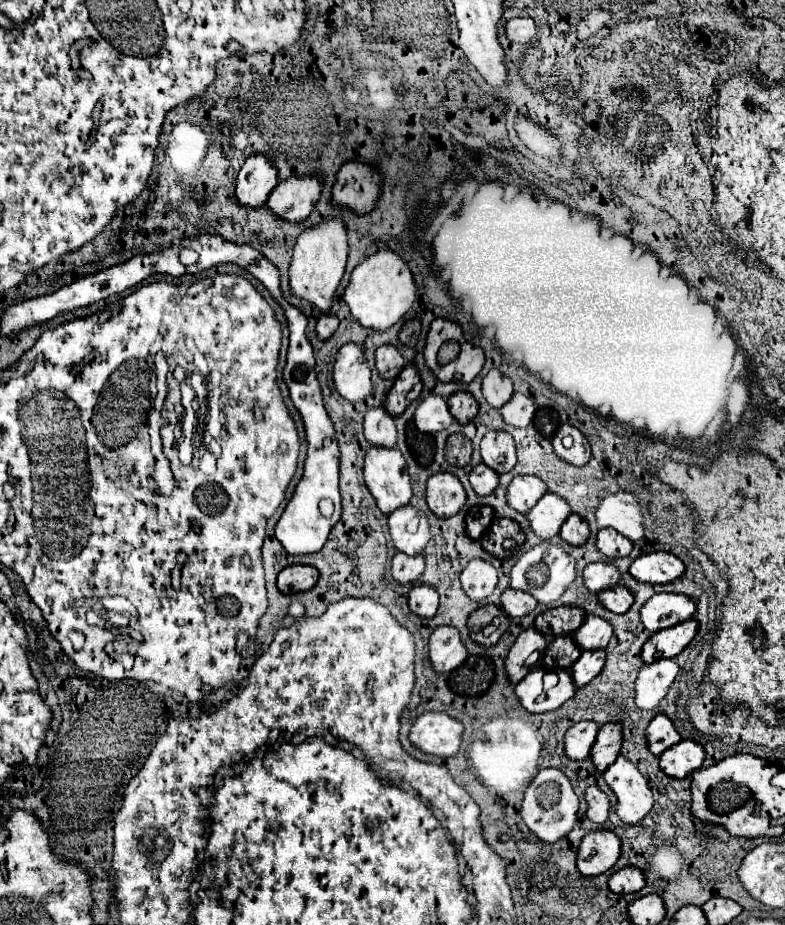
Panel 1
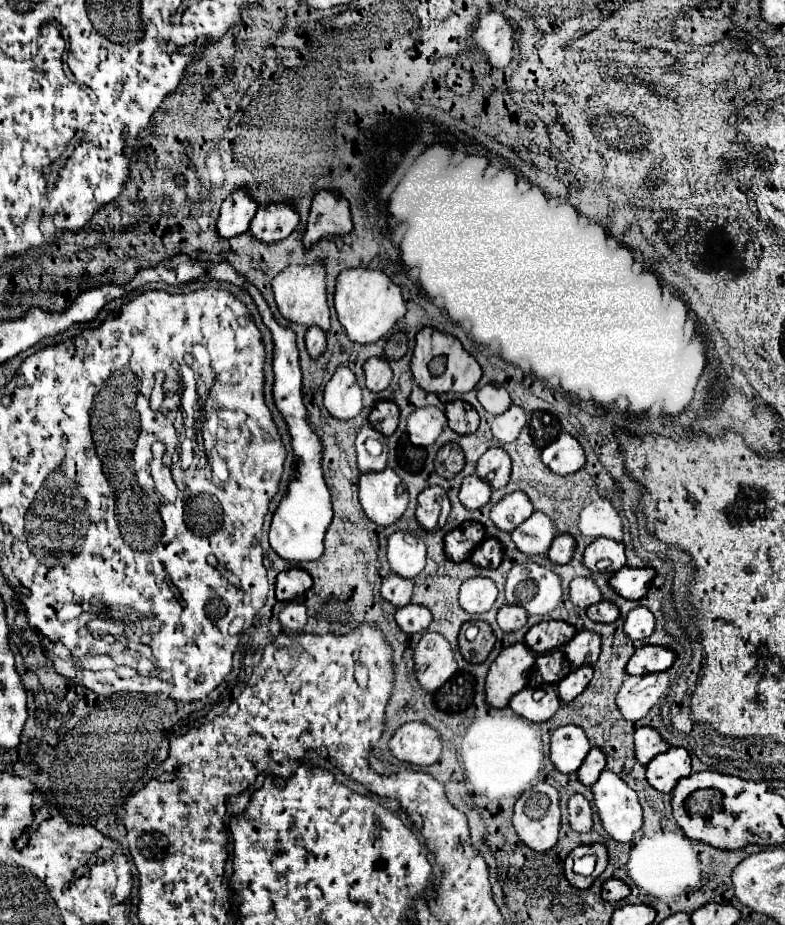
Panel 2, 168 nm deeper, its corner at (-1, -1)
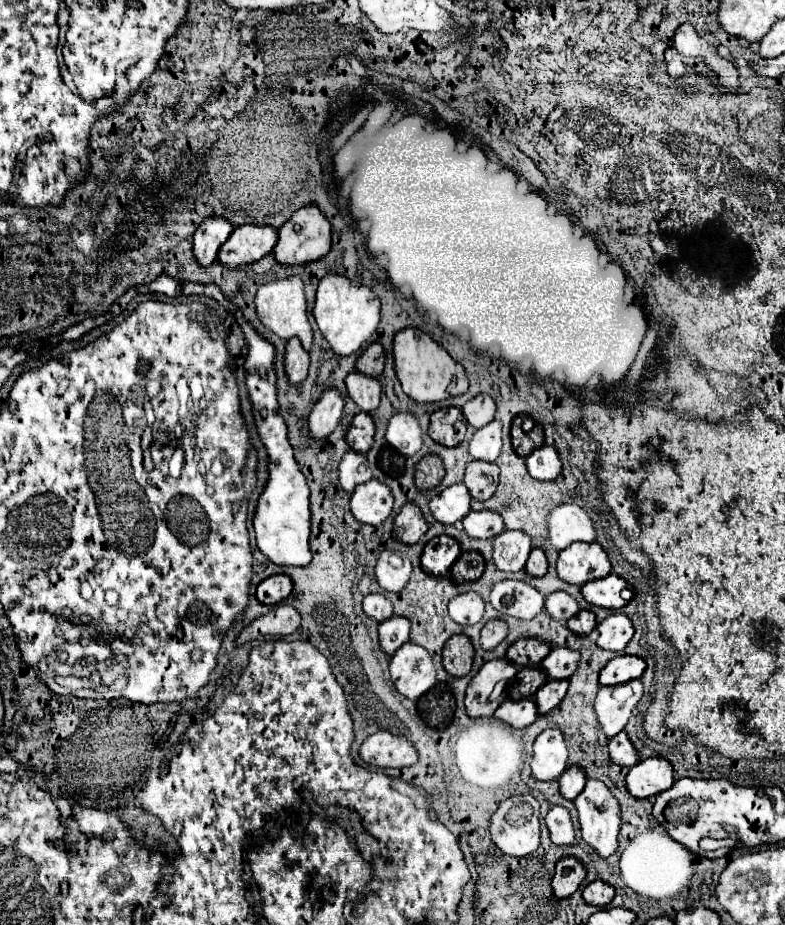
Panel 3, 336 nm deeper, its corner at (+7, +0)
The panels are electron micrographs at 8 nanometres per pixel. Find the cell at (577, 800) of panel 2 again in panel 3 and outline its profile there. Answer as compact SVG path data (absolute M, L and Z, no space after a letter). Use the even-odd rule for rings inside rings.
M552 807L546 815L546 825L550 831L550 841L558 847L572 845L574 841L574 827L570 821L570 815L564 807Z

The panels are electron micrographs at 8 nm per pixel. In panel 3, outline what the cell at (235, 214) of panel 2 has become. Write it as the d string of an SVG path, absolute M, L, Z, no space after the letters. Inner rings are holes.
M208 217L198 227L198 231L192 235L192 251L200 267L206 267L216 261L218 247L230 237L232 229L234 227L222 217Z

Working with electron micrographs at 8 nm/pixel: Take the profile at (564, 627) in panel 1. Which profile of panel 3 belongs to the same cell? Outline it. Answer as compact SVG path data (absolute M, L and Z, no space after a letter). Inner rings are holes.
M518 639L510 645L506 659L518 667L538 667L540 661L550 653L550 645L538 639Z

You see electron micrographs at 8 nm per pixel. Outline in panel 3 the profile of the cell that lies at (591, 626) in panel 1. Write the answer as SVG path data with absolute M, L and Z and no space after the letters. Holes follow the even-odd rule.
M554 647L548 657L540 663L540 667L546 667L546 675L550 675L550 679L568 679L578 667L578 657L578 651Z

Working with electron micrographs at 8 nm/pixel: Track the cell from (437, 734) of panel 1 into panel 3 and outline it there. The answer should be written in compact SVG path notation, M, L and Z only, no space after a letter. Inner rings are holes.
M378 731L370 735L360 745L360 757L364 763L374 767L398 767L398 769L418 761L414 745L388 731Z

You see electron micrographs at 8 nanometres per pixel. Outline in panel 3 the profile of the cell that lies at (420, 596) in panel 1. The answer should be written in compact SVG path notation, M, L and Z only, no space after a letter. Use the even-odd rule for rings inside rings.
M392 617L378 627L378 633L382 651L386 651L386 655L392 657L394 651L400 649L410 637L410 621L404 617Z

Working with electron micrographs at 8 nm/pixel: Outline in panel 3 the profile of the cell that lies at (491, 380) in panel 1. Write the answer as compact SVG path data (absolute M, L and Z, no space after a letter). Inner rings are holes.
M476 395L472 401L462 405L462 415L466 417L466 423L474 429L480 429L488 425L494 419L496 403L488 395Z

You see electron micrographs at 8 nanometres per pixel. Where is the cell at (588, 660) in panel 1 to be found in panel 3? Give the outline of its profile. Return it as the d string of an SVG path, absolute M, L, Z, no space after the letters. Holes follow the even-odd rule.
M566 679L546 683L546 687L542 687L542 691L538 691L538 695L534 695L534 701L538 703L538 715L546 715L550 709L554 709L566 695L566 689L568 689Z

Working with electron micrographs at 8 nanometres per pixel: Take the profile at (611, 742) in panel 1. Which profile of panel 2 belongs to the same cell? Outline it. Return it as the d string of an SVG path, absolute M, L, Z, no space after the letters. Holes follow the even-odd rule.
M592 748L588 752L582 768L578 770L580 782L586 784L586 786L592 786L598 780L600 772L604 770L604 766L606 766L606 756L602 756L602 750L600 748Z

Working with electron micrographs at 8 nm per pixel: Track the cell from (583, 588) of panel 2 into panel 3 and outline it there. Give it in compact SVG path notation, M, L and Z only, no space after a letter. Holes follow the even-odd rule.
M556 591L552 595L546 597L544 601L544 611L552 617L552 619L558 619L558 621L566 621L570 619L572 615L576 615L580 609L578 609L578 603L564 591Z

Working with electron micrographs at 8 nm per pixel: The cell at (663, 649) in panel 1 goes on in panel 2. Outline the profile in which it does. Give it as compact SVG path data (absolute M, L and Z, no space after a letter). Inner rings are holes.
M644 644L640 646L634 656L630 658L626 672L628 674L652 674L652 672L664 672L668 670L678 654L666 646L652 646Z

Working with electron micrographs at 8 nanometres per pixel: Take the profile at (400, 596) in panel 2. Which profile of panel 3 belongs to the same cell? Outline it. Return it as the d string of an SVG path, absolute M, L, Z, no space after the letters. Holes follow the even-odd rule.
M380 593L366 595L364 601L362 601L362 609L370 619L374 619L378 623L382 623L382 621L386 621L386 619L390 619L394 615L392 613L392 603Z

